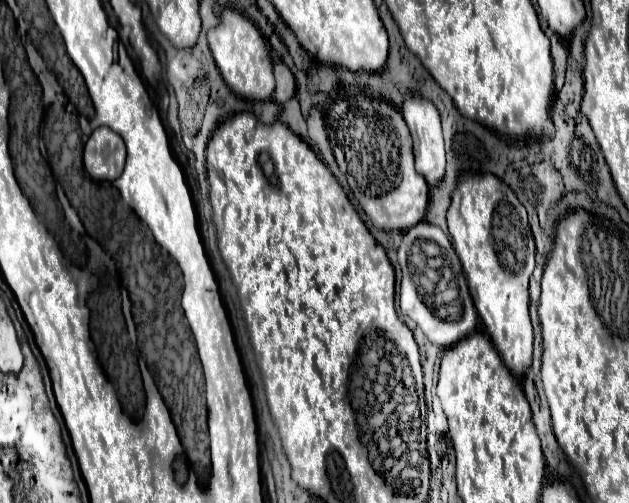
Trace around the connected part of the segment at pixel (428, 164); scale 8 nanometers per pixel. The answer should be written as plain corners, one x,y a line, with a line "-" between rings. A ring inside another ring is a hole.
410,96
402,106
402,116
410,128
412,134
412,148
414,148
414,166
424,176
428,188
436,188
444,180
444,168
446,168
446,150
444,150
444,138
440,128
440,114
436,106
420,96

